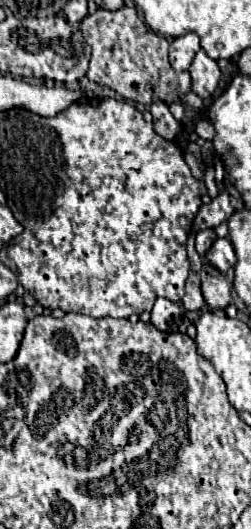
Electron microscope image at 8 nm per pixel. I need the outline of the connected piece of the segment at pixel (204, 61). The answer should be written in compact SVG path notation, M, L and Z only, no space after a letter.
M199 50L189 72L193 78L193 92L197 96L201 96L203 100L209 100L221 78L221 70L219 70L217 62L211 60L203 50Z

